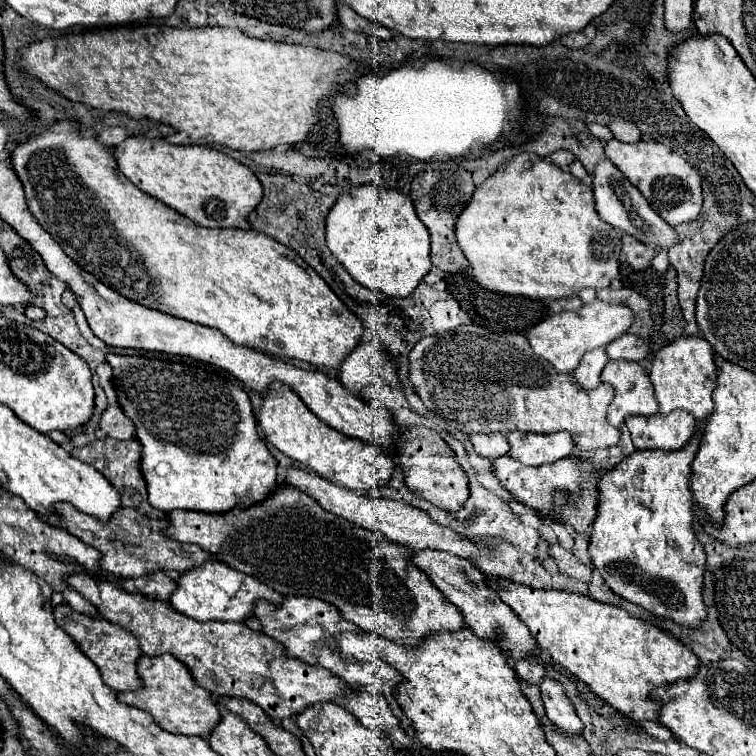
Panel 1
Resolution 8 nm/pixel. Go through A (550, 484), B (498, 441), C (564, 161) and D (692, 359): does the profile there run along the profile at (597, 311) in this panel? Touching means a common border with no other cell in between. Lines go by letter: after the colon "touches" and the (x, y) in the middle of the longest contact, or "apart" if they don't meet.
A: apart
B: apart
C: apart
D: apart

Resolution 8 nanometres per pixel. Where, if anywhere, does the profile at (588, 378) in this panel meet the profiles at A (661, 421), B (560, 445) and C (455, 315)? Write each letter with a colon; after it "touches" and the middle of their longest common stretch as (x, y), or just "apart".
A: apart
B: apart
C: touches (583, 386)

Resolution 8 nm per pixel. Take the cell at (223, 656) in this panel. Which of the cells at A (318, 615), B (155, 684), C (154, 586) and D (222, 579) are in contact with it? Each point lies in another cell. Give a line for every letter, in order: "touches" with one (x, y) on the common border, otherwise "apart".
A: touches (305, 662)
B: touches (188, 670)
C: touches (141, 593)
D: touches (205, 620)

